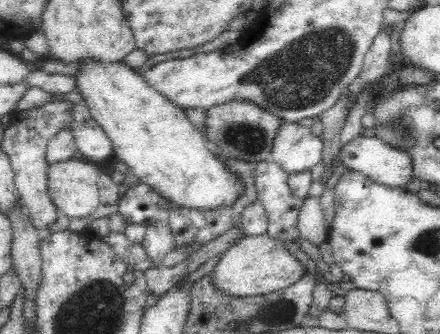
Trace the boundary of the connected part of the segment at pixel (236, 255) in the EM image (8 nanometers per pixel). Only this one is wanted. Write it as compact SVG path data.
M268 234L246 236L232 243L221 255L221 259L212 271L214 288L222 294L255 296L280 291L296 283L307 269L292 256L284 243Z

